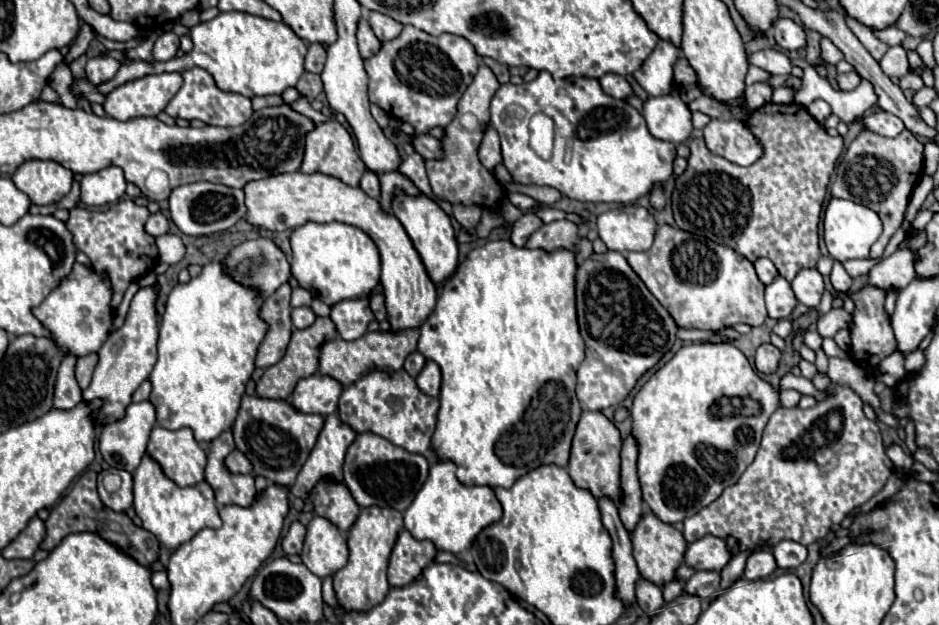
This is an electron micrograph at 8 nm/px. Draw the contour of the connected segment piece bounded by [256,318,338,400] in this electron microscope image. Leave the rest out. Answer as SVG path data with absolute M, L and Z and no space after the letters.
M316 318L316 322L304 330L294 330L292 332L292 340L288 344L288 350L284 354L284 358L266 368L264 370L264 376L260 378L260 382L256 384L256 396L260 398L268 398L268 400L286 400L290 398L296 382L300 378L308 378L312 376L316 370L318 370L318 356L320 356L320 346L328 340L334 340L338 336L336 332L336 326L332 324L330 318Z

